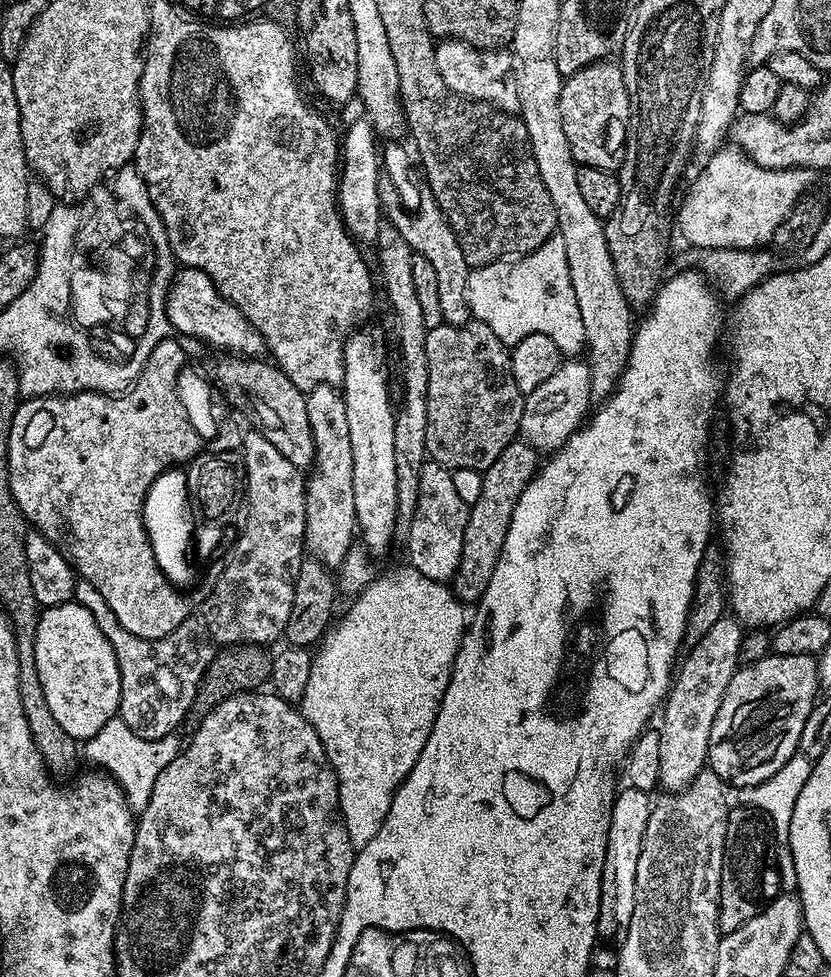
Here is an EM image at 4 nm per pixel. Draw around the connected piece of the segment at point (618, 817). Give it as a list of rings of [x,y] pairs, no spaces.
[[[621,787],[612,803],[612,829],[608,832],[608,845],[604,859],[604,883],[602,885],[602,906],[598,910],[596,931],[601,945],[618,946],[626,942],[624,931],[628,929],[630,918],[634,918],[634,898],[636,897],[636,875],[638,854],[642,854],[642,842],[646,834],[646,822],[652,813],[653,801],[649,793]]]

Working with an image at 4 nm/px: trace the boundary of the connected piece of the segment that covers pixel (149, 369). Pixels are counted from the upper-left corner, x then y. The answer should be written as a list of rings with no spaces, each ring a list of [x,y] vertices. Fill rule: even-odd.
[[[157,339],[151,345],[146,359],[140,369],[140,375],[123,394],[105,394],[103,392],[73,392],[64,394],[58,398],[37,396],[25,399],[16,408],[14,422],[10,426],[10,446],[8,447],[8,477],[10,478],[10,490],[14,494],[14,502],[18,502],[21,514],[25,521],[40,535],[45,536],[58,551],[64,555],[64,559],[72,565],[77,577],[81,580],[89,580],[106,598],[106,606],[113,621],[120,623],[132,638],[158,639],[168,635],[181,626],[186,620],[190,605],[188,600],[174,585],[164,576],[155,555],[152,552],[151,542],[148,540],[147,530],[144,528],[143,506],[147,492],[156,478],[169,468],[175,468],[191,461],[193,457],[202,452],[200,435],[194,430],[190,418],[186,414],[186,406],[182,406],[182,398],[178,398],[178,374],[186,367],[184,360],[184,348],[179,344],[181,341]]]

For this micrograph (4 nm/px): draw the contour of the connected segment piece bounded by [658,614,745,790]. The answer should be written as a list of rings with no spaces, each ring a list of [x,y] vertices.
[[[731,614],[718,618],[702,640],[687,649],[688,657],[679,665],[662,705],[664,721],[658,725],[662,747],[660,784],[668,790],[687,788],[690,781],[702,771],[708,762],[708,746],[712,743],[714,718],[722,706],[722,698],[728,692],[730,682],[740,664],[740,647],[745,629]]]

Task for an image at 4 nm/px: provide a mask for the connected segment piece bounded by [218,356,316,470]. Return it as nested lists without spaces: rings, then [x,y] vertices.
[[[229,357],[224,366],[218,370],[218,378],[229,404],[234,406],[255,431],[270,439],[275,447],[294,466],[302,470],[309,469],[315,463],[316,447],[307,417],[307,395],[298,390],[289,376],[270,363],[260,358]]]

